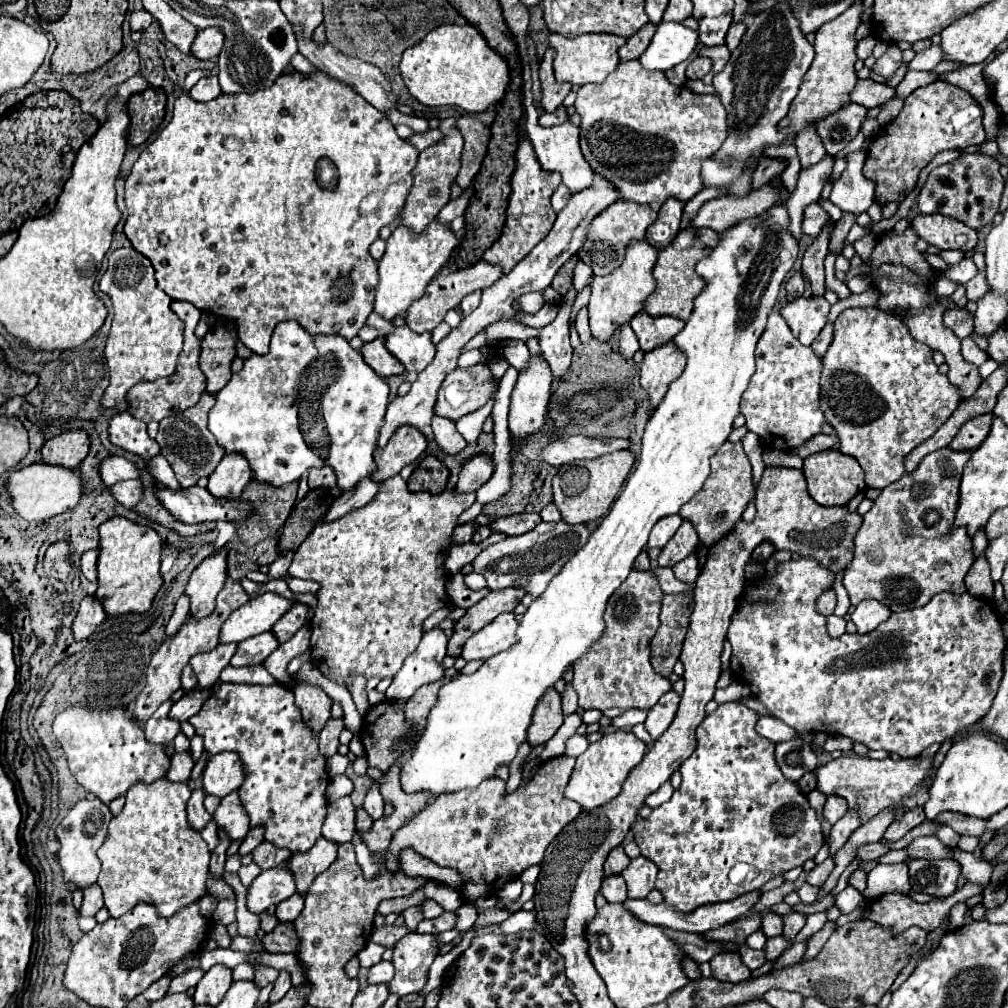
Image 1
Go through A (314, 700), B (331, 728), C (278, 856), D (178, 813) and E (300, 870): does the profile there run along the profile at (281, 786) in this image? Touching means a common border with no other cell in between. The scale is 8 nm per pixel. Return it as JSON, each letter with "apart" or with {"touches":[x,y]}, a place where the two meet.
{"A":{"touches":[301,714]},"B":{"touches":[318,749]},"C":{"touches":[279,846]},"D":"apart","E":{"touches":[310,848]}}

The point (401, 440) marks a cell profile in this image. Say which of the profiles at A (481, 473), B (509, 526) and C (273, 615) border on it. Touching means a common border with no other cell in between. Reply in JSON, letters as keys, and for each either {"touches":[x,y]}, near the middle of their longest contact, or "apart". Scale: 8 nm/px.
{"A":"apart","B":"apart","C":"apart"}

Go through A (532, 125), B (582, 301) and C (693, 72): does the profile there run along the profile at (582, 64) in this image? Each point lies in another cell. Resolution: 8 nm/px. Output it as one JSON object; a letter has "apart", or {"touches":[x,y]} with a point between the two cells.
{"A":"apart","B":"apart","C":"apart"}

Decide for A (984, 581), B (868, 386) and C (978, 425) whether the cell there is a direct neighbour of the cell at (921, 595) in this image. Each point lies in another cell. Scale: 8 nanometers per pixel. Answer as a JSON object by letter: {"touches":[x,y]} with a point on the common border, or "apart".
{"A":{"touches":[968,570]},"B":{"touches":[893,482]},"C":{"touches":[958,450]}}

